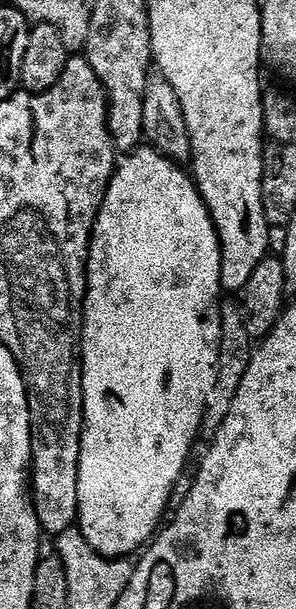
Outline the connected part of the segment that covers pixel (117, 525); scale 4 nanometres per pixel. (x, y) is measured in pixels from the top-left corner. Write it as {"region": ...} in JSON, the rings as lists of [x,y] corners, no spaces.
{"region":[[[150,146],[126,153],[111,175],[91,232],[87,296],[83,299],[83,437],[77,527],[85,542],[102,556],[130,557],[130,552],[138,553],[156,535],[168,515],[171,491],[190,448],[200,439],[205,402],[213,394],[219,373],[222,257],[219,235],[192,173]]]}

